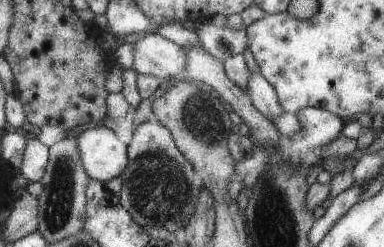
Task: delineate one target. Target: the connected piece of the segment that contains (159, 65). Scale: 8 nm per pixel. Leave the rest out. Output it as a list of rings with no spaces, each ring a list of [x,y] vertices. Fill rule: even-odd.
[[[157,33],[146,35],[132,44],[131,68],[137,75],[153,75],[162,81],[183,76],[186,65],[183,47]]]

